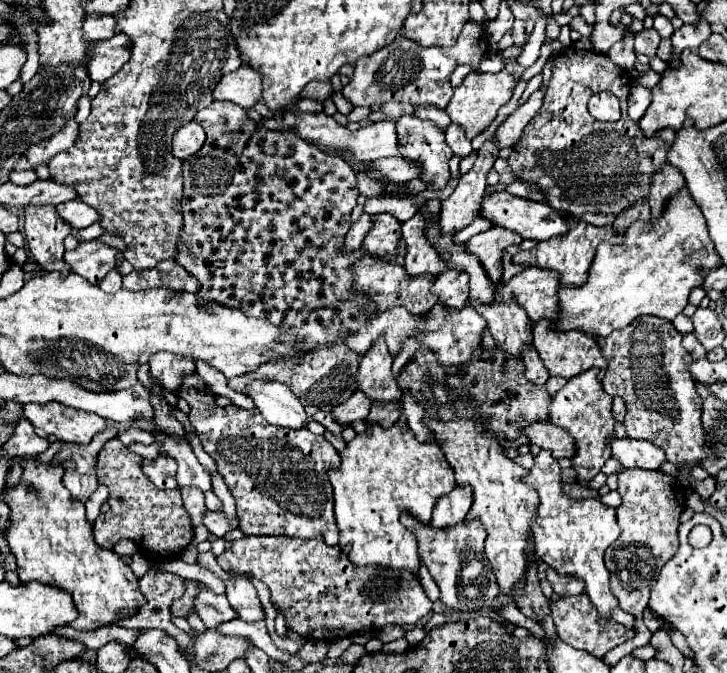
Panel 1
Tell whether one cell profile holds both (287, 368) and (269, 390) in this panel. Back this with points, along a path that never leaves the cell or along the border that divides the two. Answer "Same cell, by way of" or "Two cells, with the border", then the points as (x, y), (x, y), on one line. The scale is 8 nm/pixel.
Two cells, with the border (244, 394), (247, 393), (247, 387), (251, 385), (251, 381), (254, 381), (256, 378), (266, 377), (270, 378), (270, 380), (285, 383), (299, 398)

